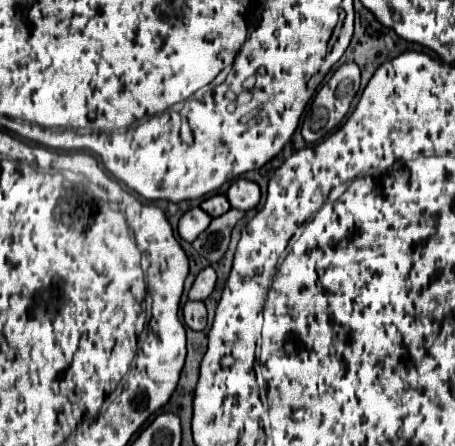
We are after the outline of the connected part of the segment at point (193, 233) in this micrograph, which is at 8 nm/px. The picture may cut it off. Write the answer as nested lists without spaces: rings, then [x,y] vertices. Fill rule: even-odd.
[[[190,208],[186,214],[182,214],[180,222],[178,222],[178,234],[182,240],[192,242],[198,238],[200,232],[204,232],[210,224],[210,216],[202,210],[202,208]]]

